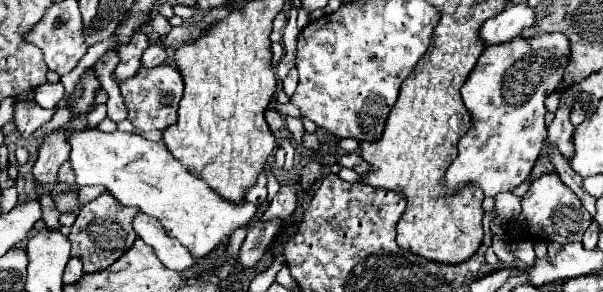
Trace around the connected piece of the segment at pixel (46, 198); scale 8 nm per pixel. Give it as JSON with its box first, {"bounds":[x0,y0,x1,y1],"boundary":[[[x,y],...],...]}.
{"bounds":[38,194,61,231],"boundary":[[[42,194],[38,200],[42,204],[43,220],[46,226],[51,231],[58,231],[61,227],[59,221],[60,213],[56,210],[55,204],[52,204],[52,196],[50,194]]]}

